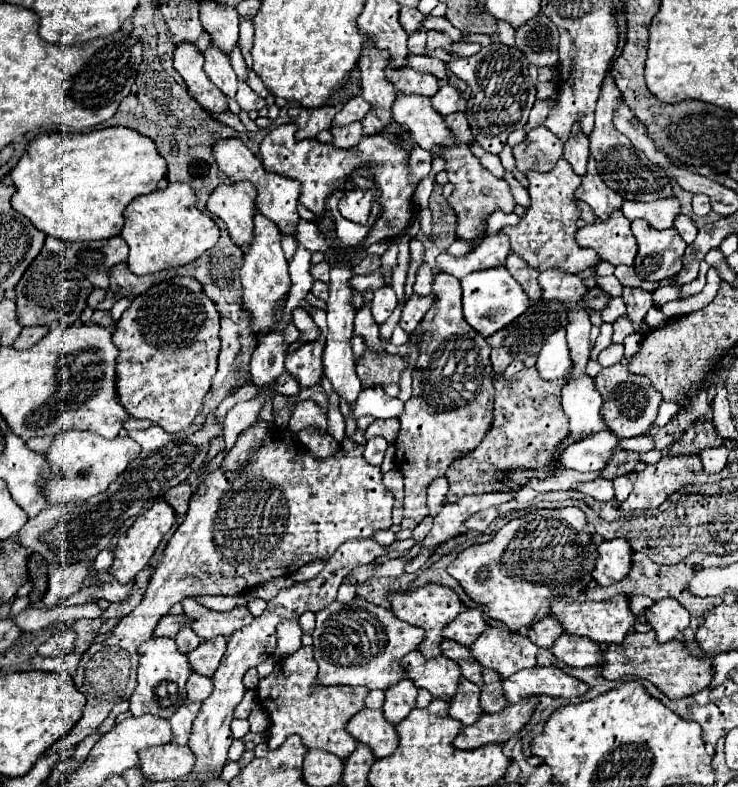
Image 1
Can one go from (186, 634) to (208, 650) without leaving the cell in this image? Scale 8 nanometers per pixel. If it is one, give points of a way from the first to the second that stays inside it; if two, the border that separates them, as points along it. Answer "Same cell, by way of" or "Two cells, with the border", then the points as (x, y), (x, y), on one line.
Two cells, with the border (186, 654), (193, 651), (193, 649), (196, 649), (201, 644), (202, 640)

